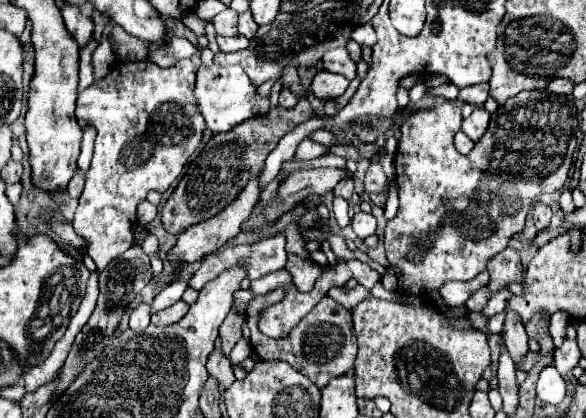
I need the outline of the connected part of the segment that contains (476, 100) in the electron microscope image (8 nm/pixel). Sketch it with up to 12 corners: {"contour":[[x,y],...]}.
{"contour":[[488,82],[466,86],[458,100],[482,106],[490,90]]}

